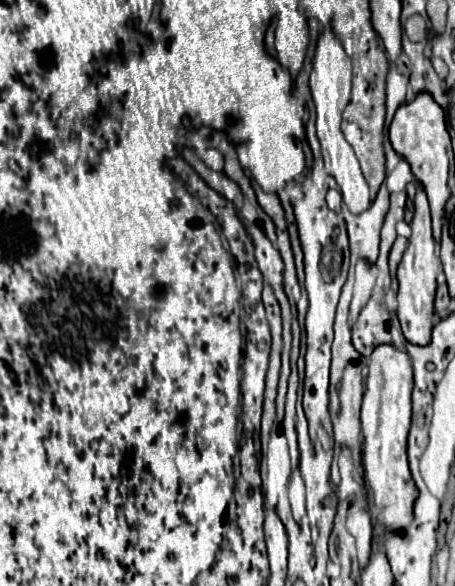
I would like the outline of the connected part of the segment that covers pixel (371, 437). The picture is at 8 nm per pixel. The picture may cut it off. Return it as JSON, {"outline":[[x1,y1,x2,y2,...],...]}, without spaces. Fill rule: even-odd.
{"outline":[[389,344,377,346,369,358,369,376,365,382,361,424,365,476,373,492,377,528,385,532,401,532,413,522,413,504,419,496,407,462,407,436,411,428,411,390,413,368,407,352,399,352]]}

